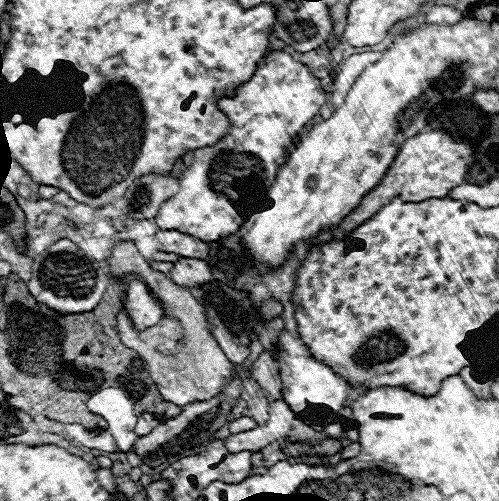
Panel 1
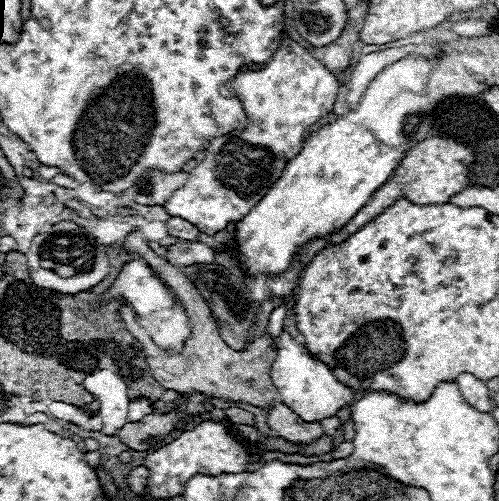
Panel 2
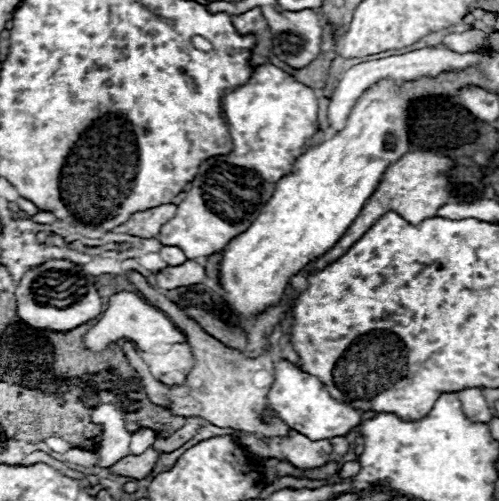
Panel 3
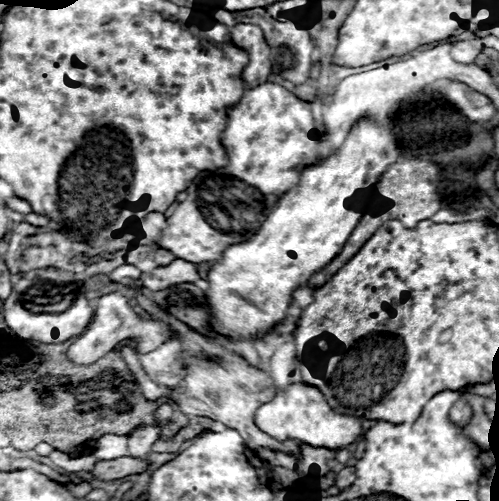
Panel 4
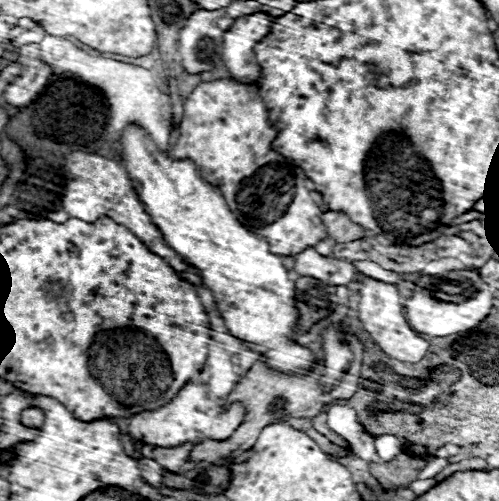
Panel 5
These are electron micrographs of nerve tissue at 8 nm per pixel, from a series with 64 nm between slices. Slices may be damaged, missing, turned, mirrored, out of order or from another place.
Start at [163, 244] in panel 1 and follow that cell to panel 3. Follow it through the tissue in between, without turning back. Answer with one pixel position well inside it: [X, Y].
[173, 256]

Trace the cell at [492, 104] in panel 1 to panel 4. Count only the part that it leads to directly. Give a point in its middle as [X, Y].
[476, 106]

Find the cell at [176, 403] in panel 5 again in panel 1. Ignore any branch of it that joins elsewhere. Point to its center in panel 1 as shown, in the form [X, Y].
[313, 391]

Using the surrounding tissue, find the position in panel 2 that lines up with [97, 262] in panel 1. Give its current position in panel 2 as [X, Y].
[102, 244]

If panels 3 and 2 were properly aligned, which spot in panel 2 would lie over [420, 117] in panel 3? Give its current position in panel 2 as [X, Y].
[436, 105]

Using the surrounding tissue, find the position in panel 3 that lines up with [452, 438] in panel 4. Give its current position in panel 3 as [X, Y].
[464, 437]

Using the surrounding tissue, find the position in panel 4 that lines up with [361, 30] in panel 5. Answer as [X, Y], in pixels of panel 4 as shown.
[138, 35]

